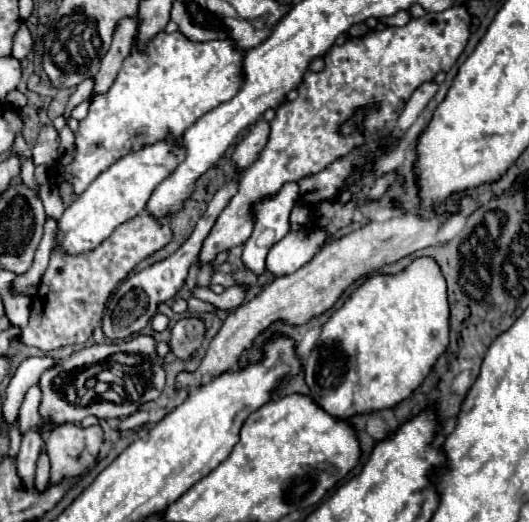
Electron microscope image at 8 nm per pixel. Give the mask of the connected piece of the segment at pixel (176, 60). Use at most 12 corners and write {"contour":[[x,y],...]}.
{"contour":[[233,38],[133,46],[51,182],[81,194],[243,86]]}

